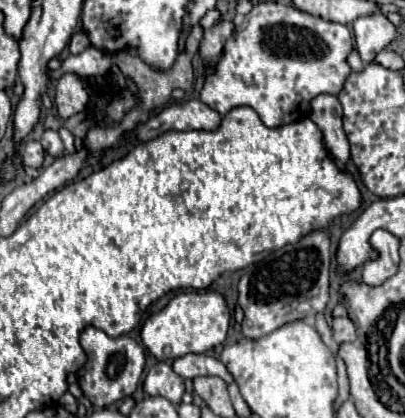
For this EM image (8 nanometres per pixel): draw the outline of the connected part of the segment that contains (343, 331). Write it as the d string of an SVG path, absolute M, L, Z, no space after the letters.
M335 317L331 327L333 327L333 339L337 343L345 343L345 341L353 341L355 339L355 325L351 323L351 319Z

